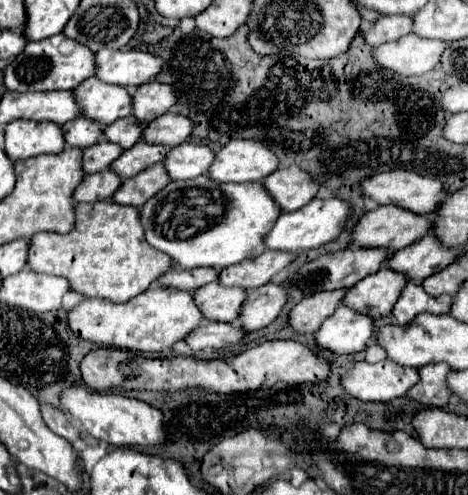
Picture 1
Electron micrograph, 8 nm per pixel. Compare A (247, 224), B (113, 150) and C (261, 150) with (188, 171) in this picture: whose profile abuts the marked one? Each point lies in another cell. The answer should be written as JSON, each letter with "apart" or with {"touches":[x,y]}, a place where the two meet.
{"A":{"touches":[189,178]},"B":"apart","C":{"touches":[213,161]}}

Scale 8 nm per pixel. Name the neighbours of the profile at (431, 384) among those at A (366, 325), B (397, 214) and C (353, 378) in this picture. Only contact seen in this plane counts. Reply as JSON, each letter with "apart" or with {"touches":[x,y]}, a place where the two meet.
{"A":"apart","B":"apart","C":{"touches":[417,381]}}

